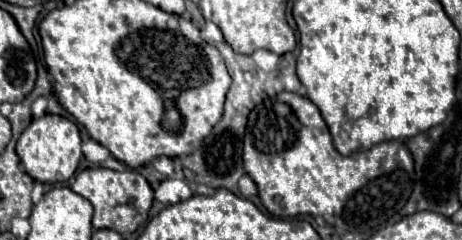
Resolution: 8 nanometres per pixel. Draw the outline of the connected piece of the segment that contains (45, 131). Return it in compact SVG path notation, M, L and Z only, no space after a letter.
M44 114L42 118L32 120L30 126L22 132L16 144L16 154L20 156L26 172L38 182L55 184L70 180L82 158L82 140L78 126L68 118Z

